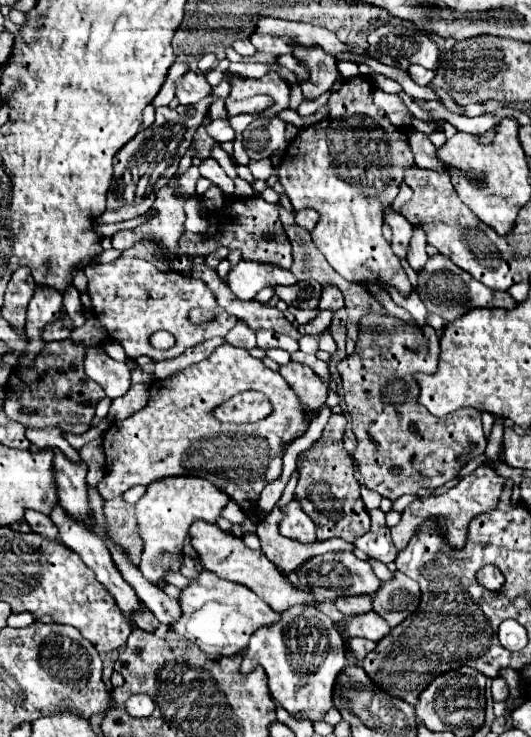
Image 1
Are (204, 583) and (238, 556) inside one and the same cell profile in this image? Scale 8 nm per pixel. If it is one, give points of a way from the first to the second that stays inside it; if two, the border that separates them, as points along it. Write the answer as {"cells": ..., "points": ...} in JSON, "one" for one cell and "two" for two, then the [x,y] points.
{"cells":"two","points":[[203,568],[213,571],[218,577],[226,581],[245,585],[279,614]]}

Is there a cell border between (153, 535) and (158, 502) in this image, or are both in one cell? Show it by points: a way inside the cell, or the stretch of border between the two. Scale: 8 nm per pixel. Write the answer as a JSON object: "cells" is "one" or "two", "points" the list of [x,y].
{"cells":"one","points":[[153,519]]}

